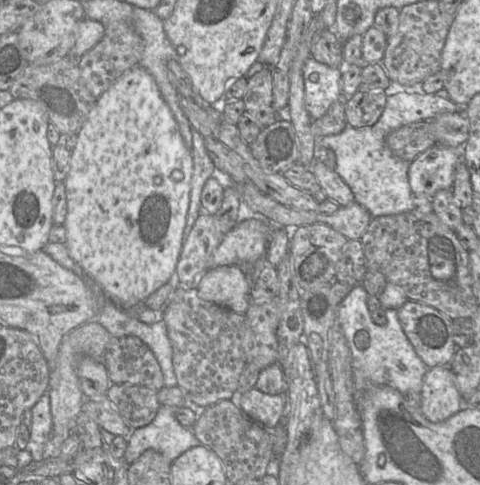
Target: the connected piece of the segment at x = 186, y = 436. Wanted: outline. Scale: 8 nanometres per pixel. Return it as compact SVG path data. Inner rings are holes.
M160 405L153 421L136 428L127 438L123 461L131 465L143 452L153 449L171 464L187 450L202 445L190 428L182 426L175 417L177 407Z

